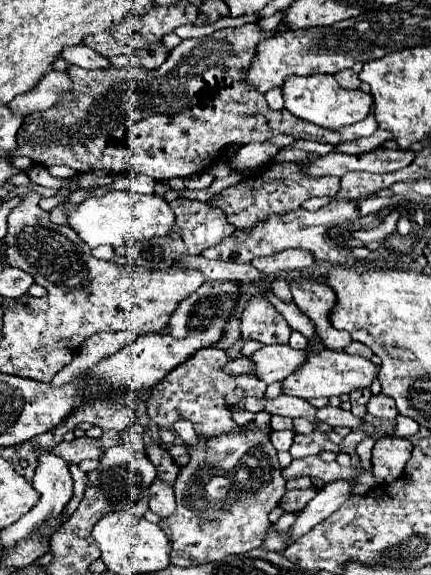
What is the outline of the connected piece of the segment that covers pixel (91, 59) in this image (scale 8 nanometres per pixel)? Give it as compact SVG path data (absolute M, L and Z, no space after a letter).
M84 44L68 46L66 50L62 50L60 58L66 60L66 62L70 62L70 64L76 64L80 68L86 68L86 70L96 70L96 68L108 68L110 66L104 56L100 56L98 52L90 50Z

